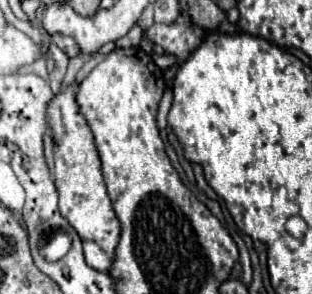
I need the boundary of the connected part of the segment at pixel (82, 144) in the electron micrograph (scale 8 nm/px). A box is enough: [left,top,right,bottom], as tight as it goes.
[47,83,121,273]

